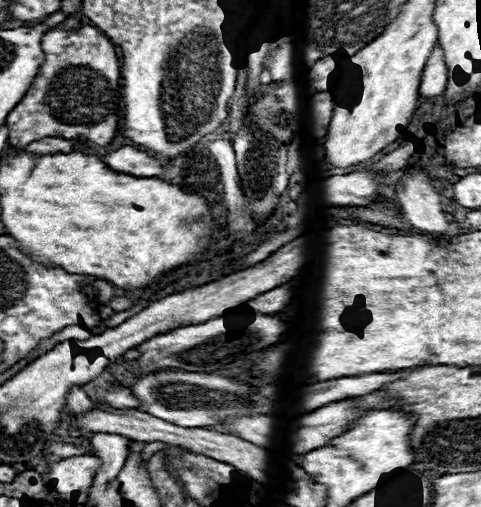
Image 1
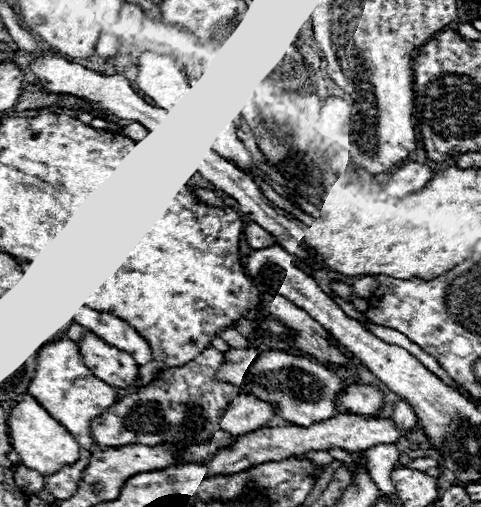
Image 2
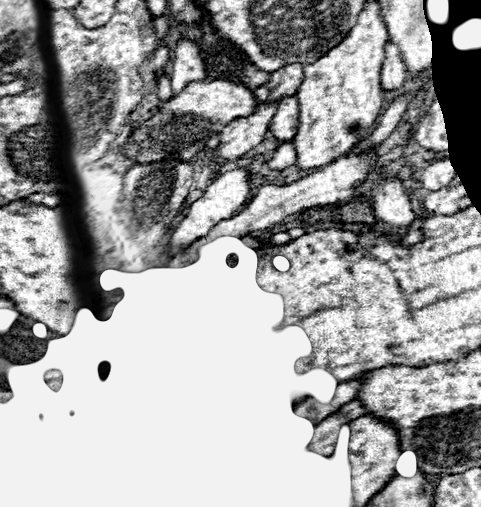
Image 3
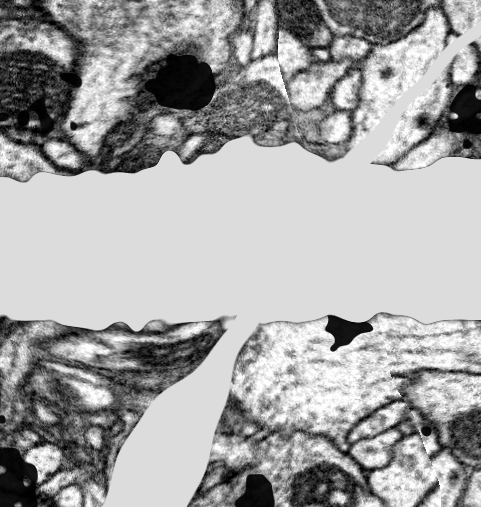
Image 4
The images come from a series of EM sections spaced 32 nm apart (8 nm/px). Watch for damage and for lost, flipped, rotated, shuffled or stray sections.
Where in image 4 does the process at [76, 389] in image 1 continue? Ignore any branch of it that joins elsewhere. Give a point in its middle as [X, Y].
[44, 411]

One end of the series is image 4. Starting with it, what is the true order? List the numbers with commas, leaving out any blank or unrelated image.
4, 3, 2, 1

